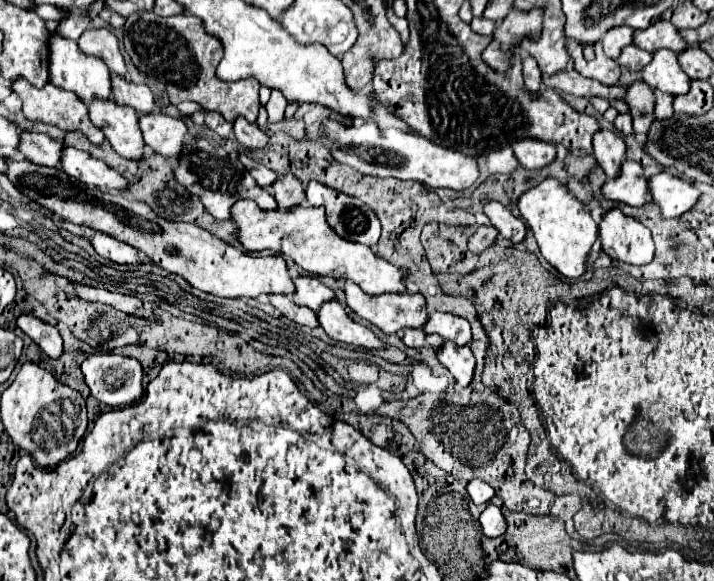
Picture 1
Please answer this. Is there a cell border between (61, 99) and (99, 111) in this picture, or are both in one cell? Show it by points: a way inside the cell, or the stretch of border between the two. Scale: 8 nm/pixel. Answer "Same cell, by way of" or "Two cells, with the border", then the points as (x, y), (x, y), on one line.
Two cells, with the border (88, 105), (89, 115), (92, 124), (94, 124), (96, 128), (102, 130), (102, 132), (105, 134), (106, 140)

